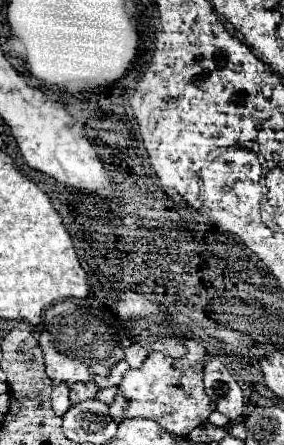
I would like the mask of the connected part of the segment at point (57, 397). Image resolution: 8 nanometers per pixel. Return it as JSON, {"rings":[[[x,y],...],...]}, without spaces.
{"rings":[[[55,384],[55,386],[53,386],[51,406],[53,406],[55,414],[59,414],[59,416],[63,416],[63,414],[67,412],[67,408],[71,406],[67,394],[69,394],[69,386],[67,386],[67,384]]]}

